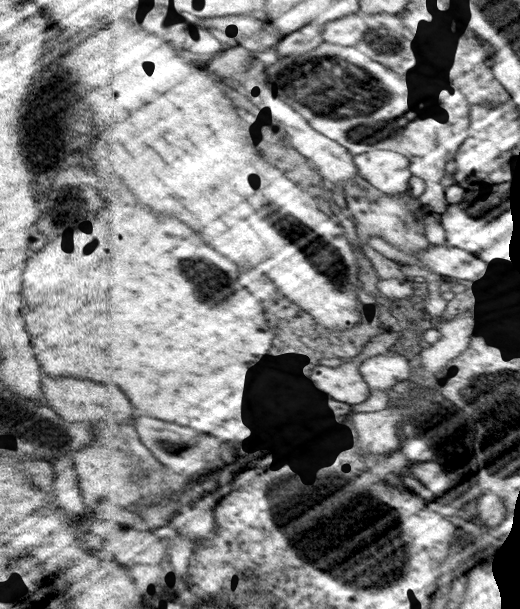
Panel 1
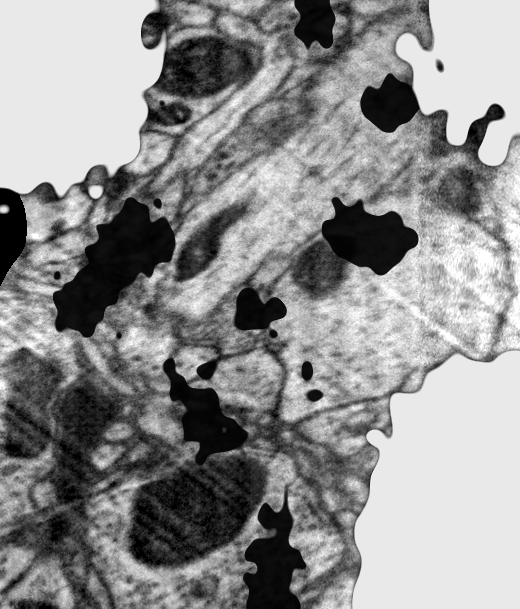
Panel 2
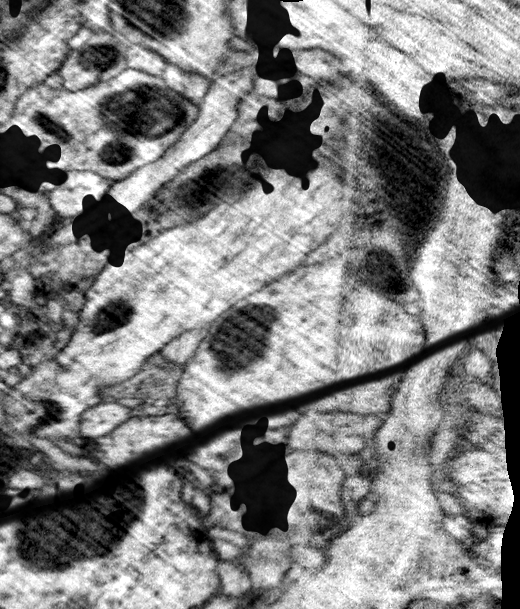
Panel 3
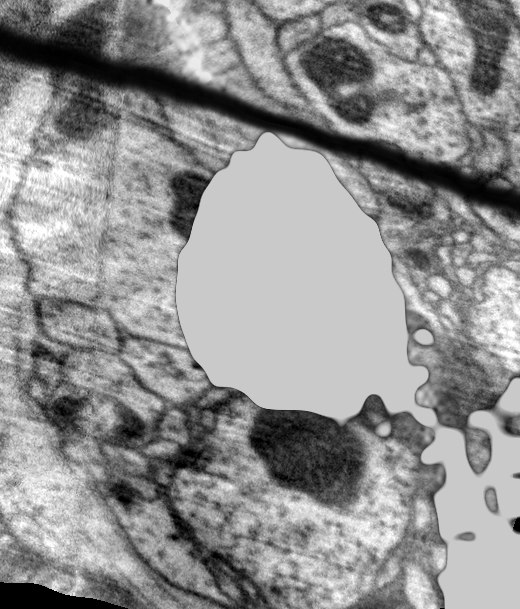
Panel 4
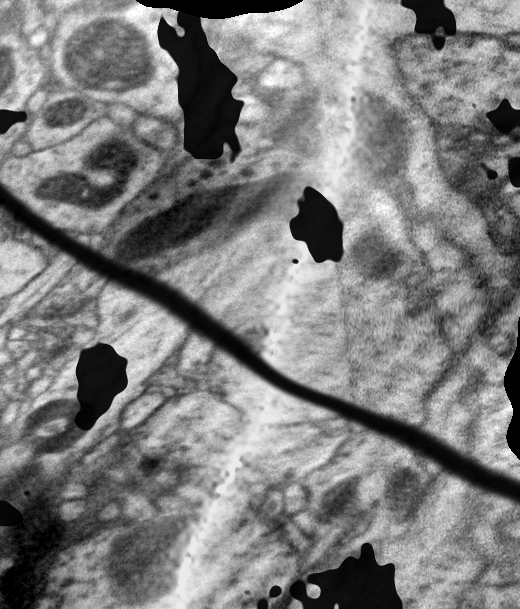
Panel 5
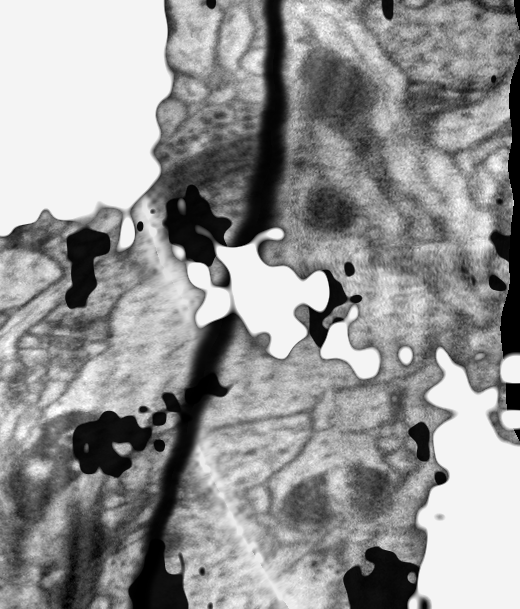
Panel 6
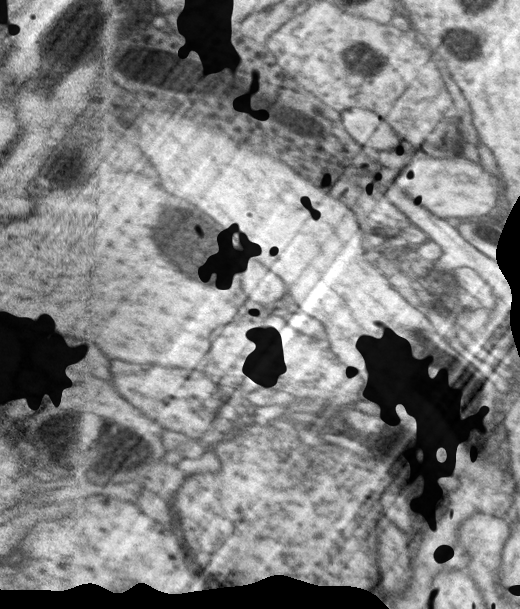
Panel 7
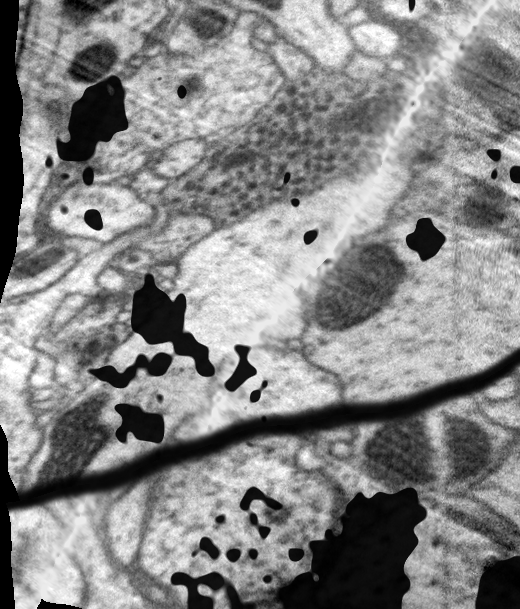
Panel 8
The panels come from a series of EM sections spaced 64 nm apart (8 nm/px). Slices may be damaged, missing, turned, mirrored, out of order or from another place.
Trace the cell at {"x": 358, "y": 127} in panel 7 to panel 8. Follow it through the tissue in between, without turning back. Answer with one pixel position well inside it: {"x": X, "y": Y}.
{"x": 178, "y": 160}

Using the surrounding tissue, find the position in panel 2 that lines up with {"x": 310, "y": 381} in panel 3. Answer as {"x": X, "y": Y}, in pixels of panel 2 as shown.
{"x": 397, "y": 309}

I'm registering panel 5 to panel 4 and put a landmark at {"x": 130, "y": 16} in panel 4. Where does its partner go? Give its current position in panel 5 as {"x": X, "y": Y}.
{"x": 312, "y": 109}

